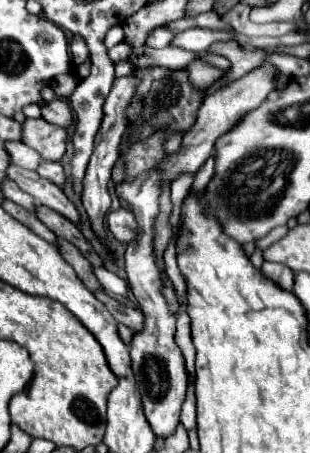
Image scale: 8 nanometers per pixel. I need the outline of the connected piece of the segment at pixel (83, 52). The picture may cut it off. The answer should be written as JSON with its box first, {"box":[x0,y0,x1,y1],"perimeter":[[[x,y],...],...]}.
{"box":[71,36,89,66],"perimeter":[[[73,36],[71,38],[71,60],[73,60],[73,64],[75,66],[79,66],[83,60],[87,60],[89,58],[89,54],[87,54],[87,44],[83,42],[83,38],[79,38],[79,36]]]}

